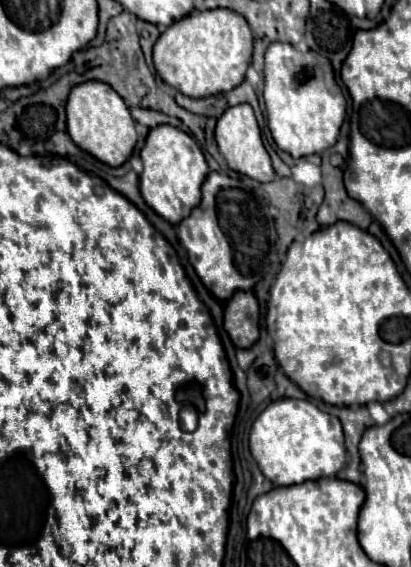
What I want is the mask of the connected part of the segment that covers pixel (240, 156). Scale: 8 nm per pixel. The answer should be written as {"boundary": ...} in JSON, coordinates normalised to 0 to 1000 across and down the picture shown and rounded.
{"boundary":[[[591,182],[591,185],[557,189],[528,213],[523,245],[528,245],[533,266],[547,277],[557,298],[567,298],[567,302],[577,302],[586,309],[601,309],[601,312],[611,312],[611,316],[620,316],[630,323],[655,323],[655,319],[669,316],[659,277],[655,277],[655,270],[640,259],[635,231],[630,231],[625,210],[616,203],[616,192],[606,185]]]}

